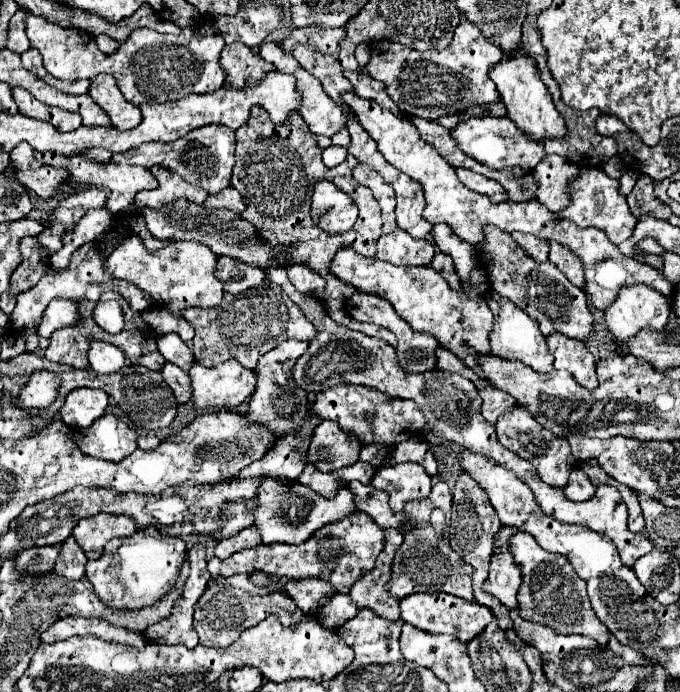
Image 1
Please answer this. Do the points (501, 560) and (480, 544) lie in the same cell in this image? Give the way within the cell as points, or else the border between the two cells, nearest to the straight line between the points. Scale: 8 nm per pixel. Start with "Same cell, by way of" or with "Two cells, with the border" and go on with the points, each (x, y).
Two cells, with the border (501, 524), (498, 532), (494, 534), (492, 542), (493, 554), (490, 558), (489, 576), (484, 589), (491, 595), (496, 596), (514, 615)

